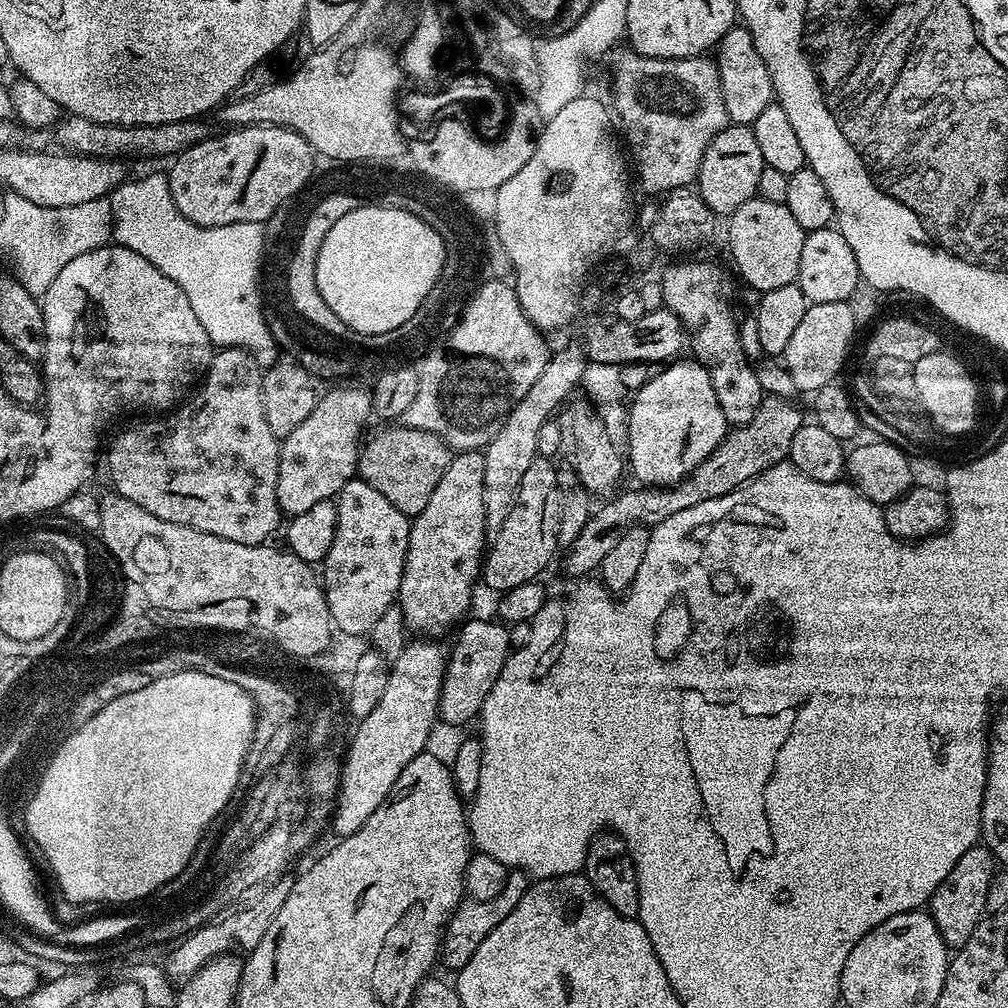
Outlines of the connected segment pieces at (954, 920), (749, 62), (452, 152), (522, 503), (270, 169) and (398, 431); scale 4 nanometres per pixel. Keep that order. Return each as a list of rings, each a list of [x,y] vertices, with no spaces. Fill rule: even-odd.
[[[977,846],[966,850],[966,854],[958,858],[958,866],[954,866],[954,870],[946,874],[942,886],[934,890],[930,901],[930,915],[949,949],[955,950],[962,947],[984,919],[986,893],[990,890],[990,882],[997,871],[998,861],[990,849],[987,846]]]
[[[734,26],[722,37],[714,52],[714,63],[720,75],[722,102],[726,102],[729,121],[750,126],[766,106],[774,103],[774,93],[770,70],[766,70],[766,62],[762,62],[762,54],[758,54],[747,28]]]
[[[524,98],[511,105],[508,114],[508,126],[503,129],[505,142],[500,147],[484,147],[469,136],[460,124],[444,124],[440,128],[440,140],[432,140],[432,144],[416,144],[413,160],[415,171],[433,180],[433,185],[441,183],[454,184],[457,188],[489,188],[505,178],[514,178],[526,162],[530,162],[530,154],[534,154],[536,141],[540,138],[542,117],[535,99]]]
[[[537,455],[534,462],[530,462],[522,482],[518,485],[518,494],[514,498],[514,506],[510,506],[510,515],[506,522],[502,522],[502,530],[491,537],[490,547],[487,549],[482,565],[482,584],[485,584],[495,594],[503,594],[514,590],[514,586],[522,586],[526,582],[536,580],[539,572],[552,560],[552,555],[558,551],[559,545],[559,502],[560,492],[558,484],[557,465],[552,465],[549,457]]]
[[[233,128],[187,148],[171,161],[172,169],[167,169],[166,175],[174,206],[190,222],[207,228],[209,224],[267,215],[278,198],[297,188],[298,178],[307,176],[310,156],[310,146],[292,135],[289,128]]]
[[[388,426],[372,441],[365,443],[360,450],[358,461],[359,479],[366,481],[378,494],[382,494],[402,514],[415,518],[426,510],[426,502],[430,502],[430,494],[434,494],[434,486],[442,482],[442,474],[446,474],[446,466],[453,458],[453,449],[449,448],[439,436],[426,430],[407,426]]]

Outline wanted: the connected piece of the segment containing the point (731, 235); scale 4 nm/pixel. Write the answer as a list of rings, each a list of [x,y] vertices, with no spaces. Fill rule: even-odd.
[[[760,196],[742,202],[734,214],[727,217],[728,248],[740,276],[756,291],[763,294],[778,290],[778,286],[797,283],[798,262],[802,262],[802,242],[805,230],[798,226],[794,214],[785,204],[766,202]]]

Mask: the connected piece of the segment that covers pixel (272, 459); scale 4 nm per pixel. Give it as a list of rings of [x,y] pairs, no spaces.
[[[220,348],[219,351],[213,355],[212,363],[209,365],[207,372],[202,377],[202,383],[195,389],[192,401],[189,399],[187,402],[181,403],[179,407],[175,409],[171,414],[161,415],[159,418],[148,418],[145,424],[136,424],[133,428],[125,430],[121,436],[116,436],[112,440],[112,445],[108,448],[108,472],[112,475],[112,484],[117,493],[126,498],[130,498],[130,502],[138,502],[138,506],[142,506],[142,510],[150,510],[150,514],[154,514],[158,518],[166,518],[166,522],[174,522],[175,524],[181,524],[182,526],[190,526],[194,530],[202,530],[206,534],[214,534],[218,538],[226,538],[230,542],[242,542],[243,544],[263,544],[271,541],[272,535],[276,532],[276,527],[279,526],[280,520],[282,524],[282,513],[278,506],[278,462],[280,461],[280,446],[281,441],[277,440],[274,430],[270,430],[270,422],[266,422],[266,410],[264,409],[264,403],[262,402],[262,367],[256,361],[255,355],[249,352],[246,348]]]

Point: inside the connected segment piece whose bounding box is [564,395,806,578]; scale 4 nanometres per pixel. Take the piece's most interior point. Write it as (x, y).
(748, 450)

